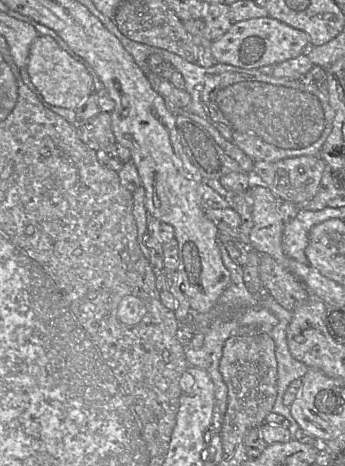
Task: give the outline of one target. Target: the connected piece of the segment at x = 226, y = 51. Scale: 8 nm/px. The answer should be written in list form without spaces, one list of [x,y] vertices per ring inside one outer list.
[[[267,16],[233,23],[225,34],[212,42],[211,52],[217,63],[258,69],[295,58],[306,53],[309,46],[309,37],[305,32]]]

